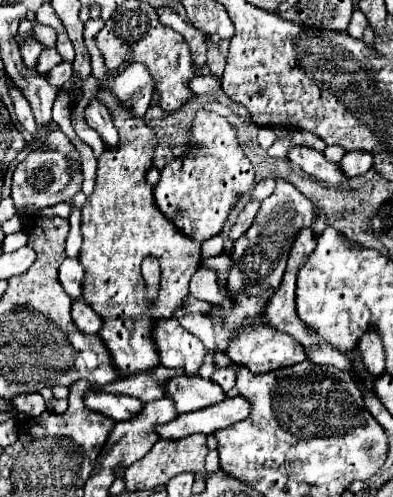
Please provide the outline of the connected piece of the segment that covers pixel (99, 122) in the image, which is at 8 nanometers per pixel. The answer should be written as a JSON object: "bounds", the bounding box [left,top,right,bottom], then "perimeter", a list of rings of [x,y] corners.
{"bounds":[86,97,118,149],"perimeter":[[[92,97],[86,105],[86,123],[102,137],[104,145],[110,149],[116,149],[118,141],[118,133],[112,125],[112,115],[108,113],[108,109],[104,109],[104,105],[100,105],[98,97]]]}

